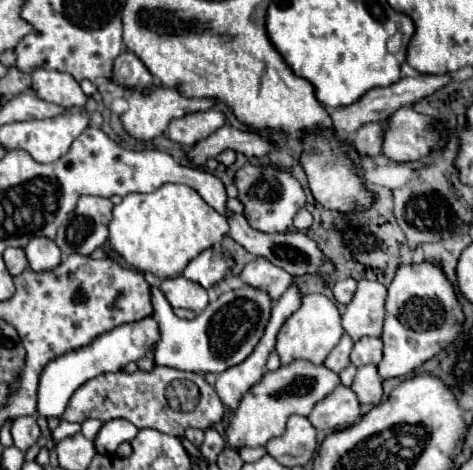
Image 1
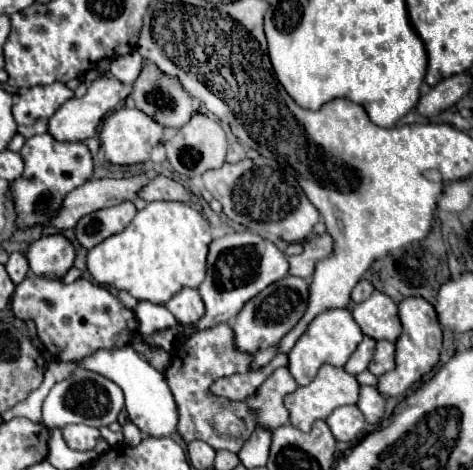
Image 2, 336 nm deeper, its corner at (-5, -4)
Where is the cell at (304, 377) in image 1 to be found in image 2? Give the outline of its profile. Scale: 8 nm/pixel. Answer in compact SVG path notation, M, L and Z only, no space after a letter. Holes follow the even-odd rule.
M322 365L318 369L316 377L308 385L298 387L296 391L292 391L284 397L284 407L290 413L290 425L294 425L300 431L308 431L312 427L312 421L326 419L336 407L356 403L358 401L358 387L360 385L358 385L356 377L352 377L344 369L332 367L332 365Z

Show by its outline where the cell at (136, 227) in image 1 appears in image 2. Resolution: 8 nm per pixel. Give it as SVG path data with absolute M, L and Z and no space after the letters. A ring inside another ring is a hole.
M152 201L136 213L132 223L122 233L104 239L100 245L88 251L88 271L92 273L96 283L112 285L118 291L124 289L138 301L152 301L164 305L182 287L200 287L206 277L206 255L210 243L210 223L202 217L200 211L192 209L192 205L180 201Z

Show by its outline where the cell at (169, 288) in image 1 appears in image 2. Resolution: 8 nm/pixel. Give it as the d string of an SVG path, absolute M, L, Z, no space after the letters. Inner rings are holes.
M184 287L166 303L166 309L176 317L178 323L188 325L204 315L204 301L196 289Z

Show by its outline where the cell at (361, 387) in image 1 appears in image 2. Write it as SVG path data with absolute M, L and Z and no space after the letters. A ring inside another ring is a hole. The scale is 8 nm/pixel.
M360 385L360 399L358 409L364 413L366 421L372 425L378 425L384 415L384 397L382 393L372 385Z

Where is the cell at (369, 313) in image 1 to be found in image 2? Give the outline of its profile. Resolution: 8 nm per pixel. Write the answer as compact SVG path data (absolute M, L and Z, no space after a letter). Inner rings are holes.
M374 291L366 301L358 303L352 309L352 315L362 333L376 341L386 339L394 343L402 331L396 303L380 291Z

